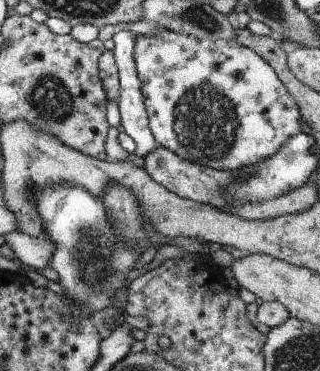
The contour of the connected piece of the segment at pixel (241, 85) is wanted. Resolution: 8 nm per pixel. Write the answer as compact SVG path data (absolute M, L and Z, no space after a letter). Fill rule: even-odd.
M158 27L154 36L138 34L132 56L142 82L150 130L159 146L172 150L184 160L220 171L242 171L270 158L288 138L302 132L298 104L272 66L236 40L211 41Z

